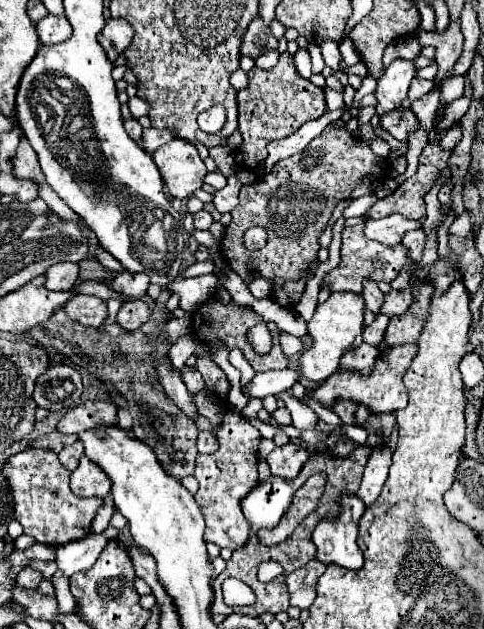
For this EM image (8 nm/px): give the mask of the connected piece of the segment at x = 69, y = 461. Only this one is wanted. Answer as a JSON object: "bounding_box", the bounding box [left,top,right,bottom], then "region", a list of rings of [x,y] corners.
{"bounding_box":[59,441,83,471],"region":[[[75,441],[73,445],[65,447],[65,449],[59,453],[59,461],[61,461],[63,467],[67,467],[69,471],[75,471],[75,469],[77,469],[81,457],[83,457],[83,443],[81,443],[81,441]]]}

